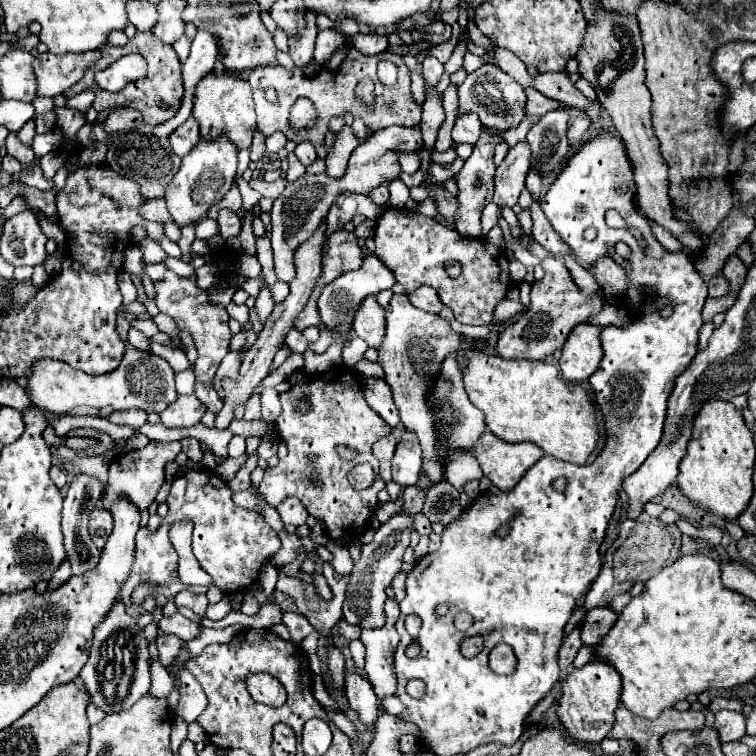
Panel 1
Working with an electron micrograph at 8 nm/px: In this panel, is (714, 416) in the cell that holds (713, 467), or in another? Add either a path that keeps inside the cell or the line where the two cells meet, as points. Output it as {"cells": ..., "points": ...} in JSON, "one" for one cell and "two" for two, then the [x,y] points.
{"cells":"one","points":[[712,442]]}

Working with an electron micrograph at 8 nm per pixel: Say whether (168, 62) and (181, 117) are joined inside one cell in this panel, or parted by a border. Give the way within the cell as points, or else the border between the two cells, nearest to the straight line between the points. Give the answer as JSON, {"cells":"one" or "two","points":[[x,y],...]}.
{"cells":"two","points":[[152,126],[169,121],[181,108],[184,95],[182,62]]}

